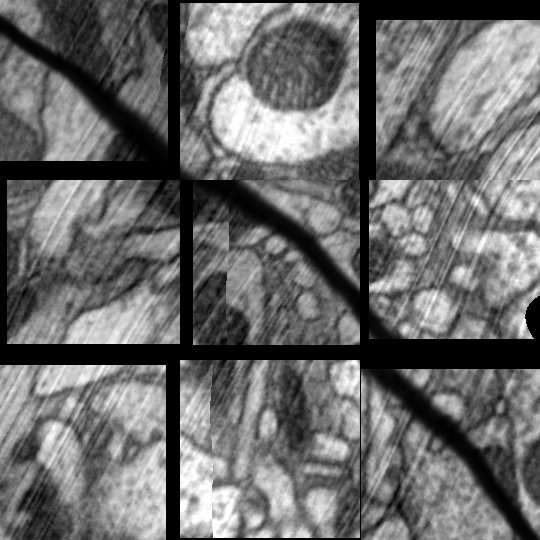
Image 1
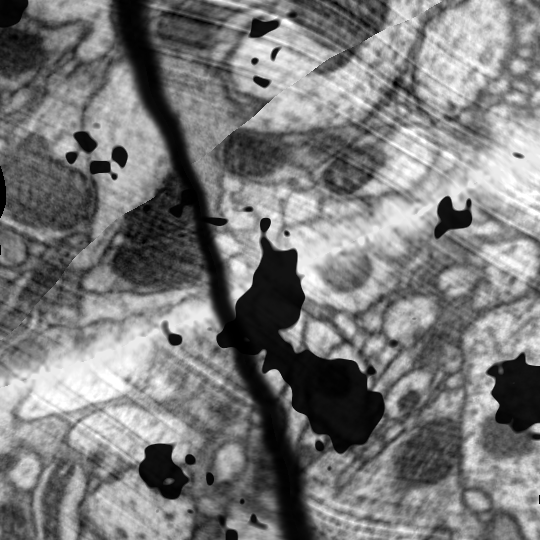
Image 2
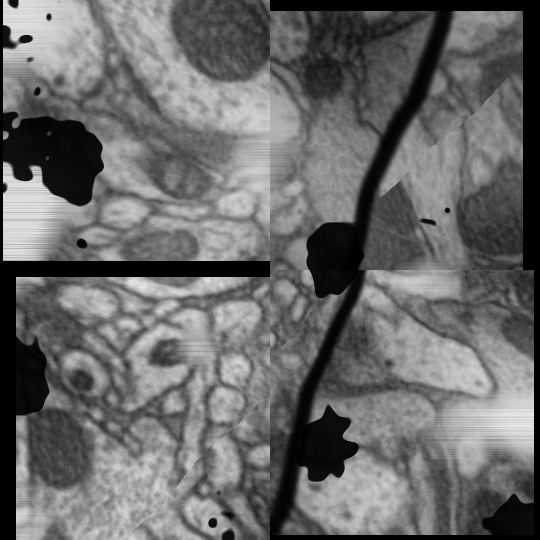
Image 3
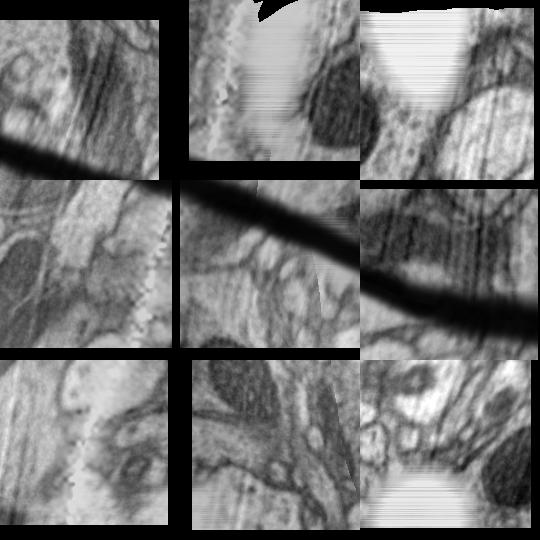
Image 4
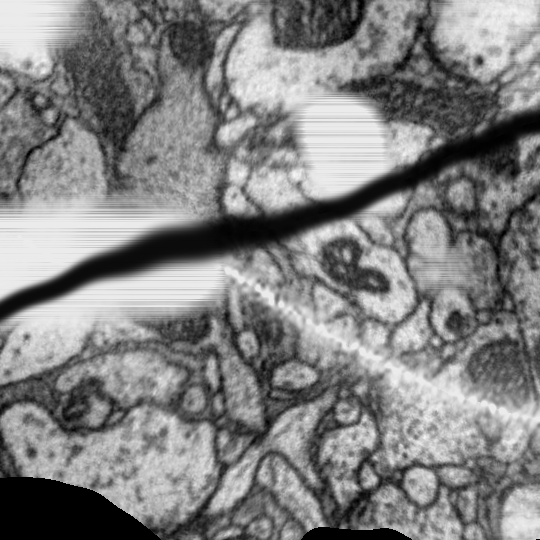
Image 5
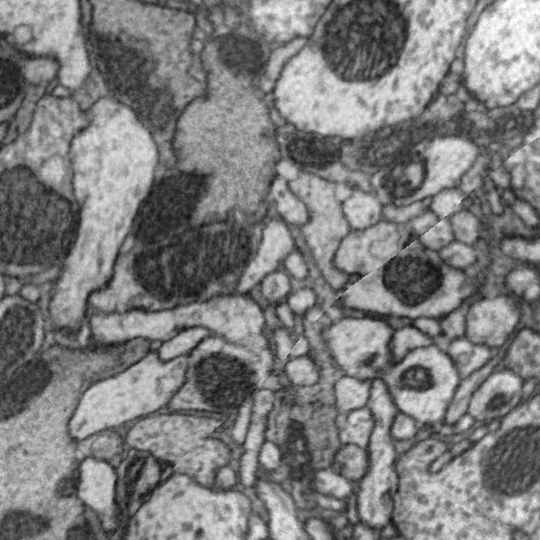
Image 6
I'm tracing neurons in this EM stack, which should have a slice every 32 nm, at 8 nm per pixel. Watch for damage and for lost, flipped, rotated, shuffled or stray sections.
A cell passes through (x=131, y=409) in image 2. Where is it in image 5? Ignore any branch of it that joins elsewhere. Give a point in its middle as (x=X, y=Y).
(x=129, y=378)

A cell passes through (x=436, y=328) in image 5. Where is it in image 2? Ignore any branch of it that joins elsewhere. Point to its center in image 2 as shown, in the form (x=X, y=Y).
(x=408, y=395)

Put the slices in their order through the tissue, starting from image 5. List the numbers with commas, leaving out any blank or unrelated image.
5, 4, 1, 6, 3, 2

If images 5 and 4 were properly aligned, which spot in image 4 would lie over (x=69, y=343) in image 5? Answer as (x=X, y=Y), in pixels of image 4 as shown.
(x=126, y=394)

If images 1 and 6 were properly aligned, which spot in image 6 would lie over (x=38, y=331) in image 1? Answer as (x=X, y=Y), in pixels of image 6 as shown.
(x=52, y=403)

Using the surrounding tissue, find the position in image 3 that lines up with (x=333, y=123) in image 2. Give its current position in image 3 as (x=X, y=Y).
(x=202, y=128)

